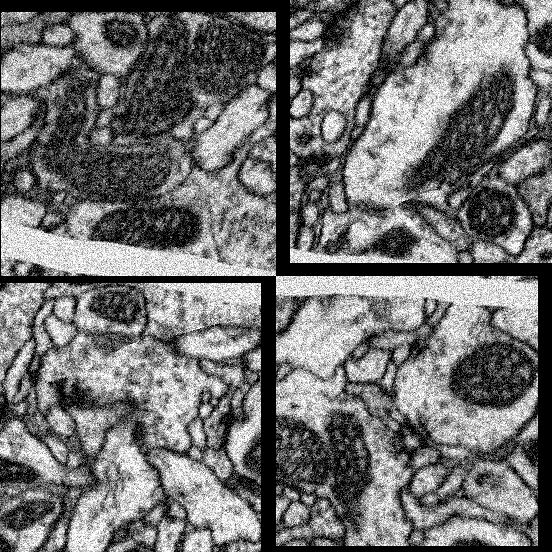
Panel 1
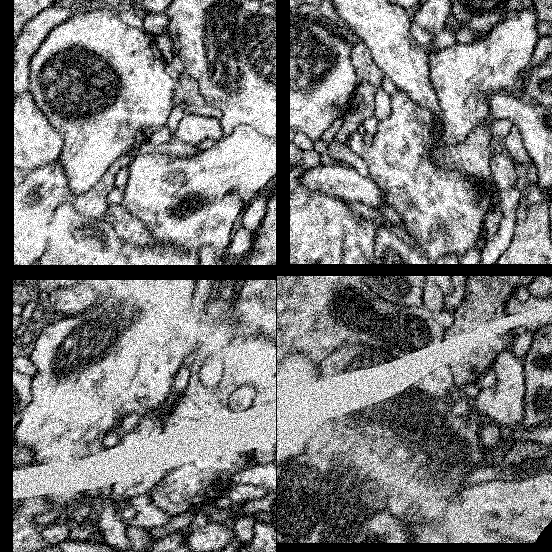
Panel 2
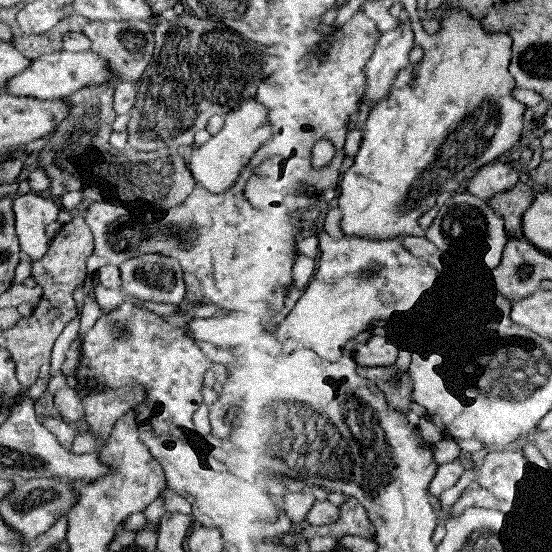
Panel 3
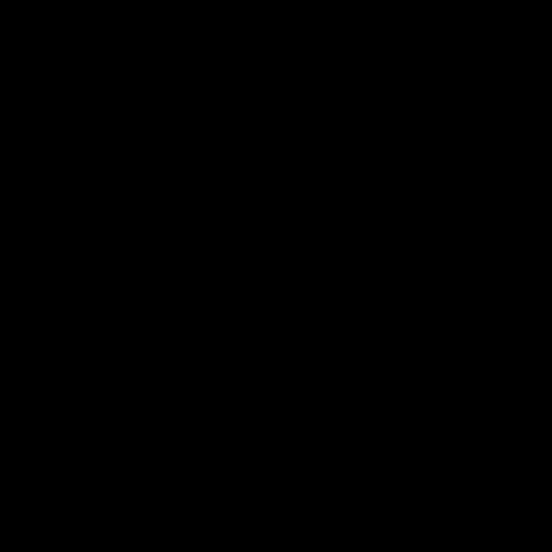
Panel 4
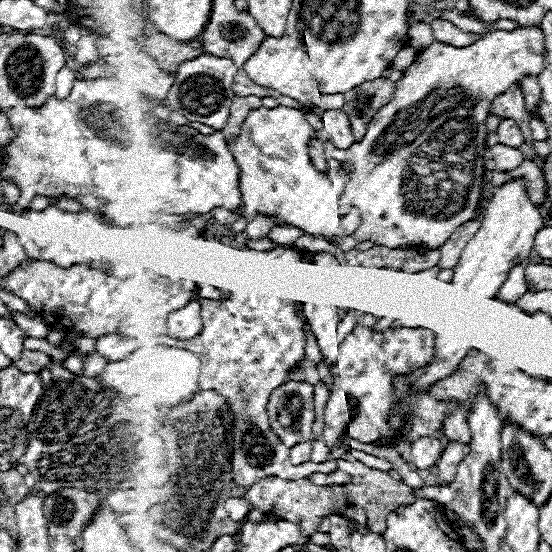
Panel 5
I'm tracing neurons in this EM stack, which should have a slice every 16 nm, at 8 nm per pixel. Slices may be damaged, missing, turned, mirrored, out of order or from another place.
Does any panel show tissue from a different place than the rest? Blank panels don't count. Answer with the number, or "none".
none

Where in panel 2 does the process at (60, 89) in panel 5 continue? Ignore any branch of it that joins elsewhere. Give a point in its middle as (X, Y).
(23, 365)

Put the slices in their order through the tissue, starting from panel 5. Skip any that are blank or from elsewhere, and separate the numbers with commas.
5, 3, 2, 1

